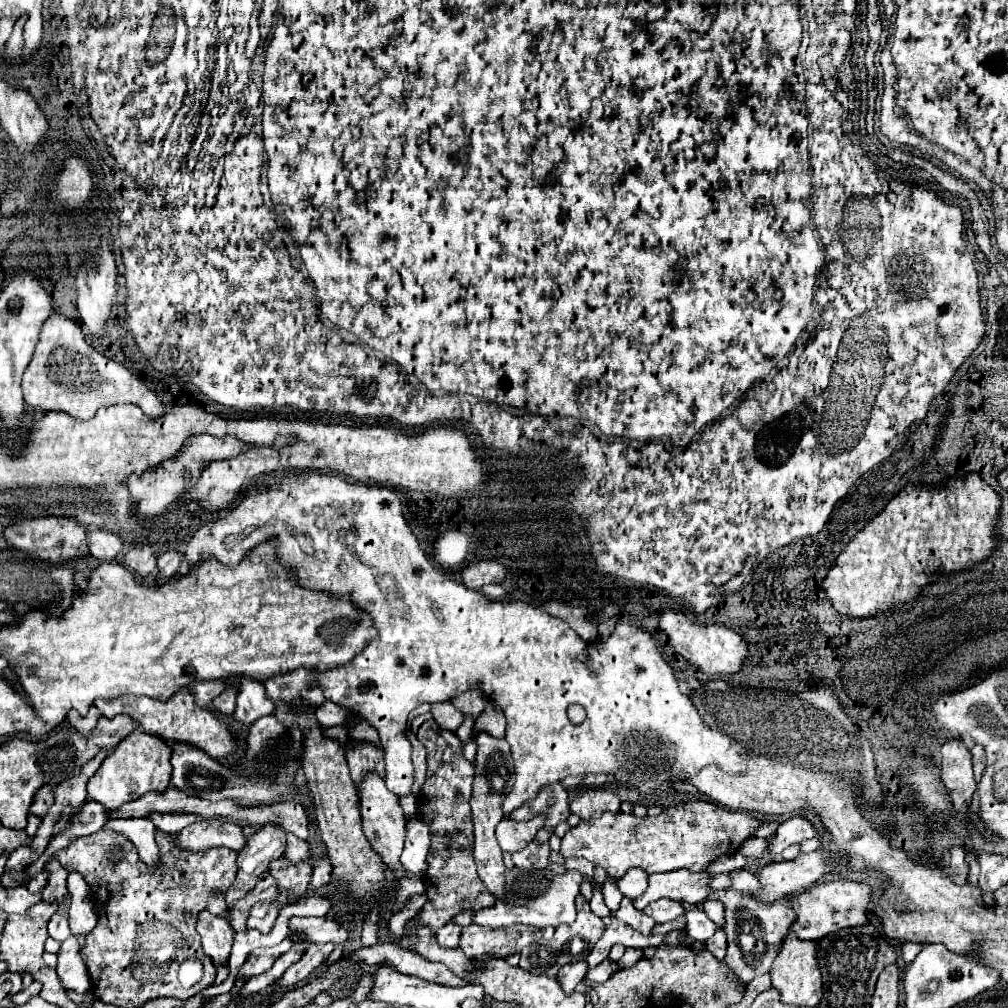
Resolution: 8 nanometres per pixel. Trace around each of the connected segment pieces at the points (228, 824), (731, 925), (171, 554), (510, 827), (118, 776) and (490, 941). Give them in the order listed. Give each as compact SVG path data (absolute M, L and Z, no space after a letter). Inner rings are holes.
M203 818L177 832L175 844L179 848L193 850L193 852L215 848L215 846L225 846L229 850L239 852L243 850L243 846L247 846L247 838L243 836L241 826L231 820Z
M717 890L711 894L711 900L721 900L725 904L725 932L729 942L725 964L743 982L749 984L753 978L763 976L771 970L775 954L779 954L779 944L783 942L791 922L795 920L795 912L789 906L789 898L791 896L771 904L763 904L755 896L735 890Z
M169 550L169 552L161 554L157 558L155 584L165 584L167 580L171 580L171 576L175 576L179 572L179 564L181 564L181 552Z
M537 814L533 820L527 822L515 822L509 818L503 818L497 826L497 840L503 852L515 854L529 846L529 842L535 838L537 830L543 826L543 816Z
M135 730L119 742L119 746L103 760L99 772L87 784L89 798L103 804L107 810L117 810L121 804L141 798L147 792L163 792L171 784L171 746L145 730Z
M477 924L463 926L459 948L469 958L490 955L495 958L505 959L511 954L521 952L531 942L541 940L541 930L533 926L509 926L509 928L483 928Z

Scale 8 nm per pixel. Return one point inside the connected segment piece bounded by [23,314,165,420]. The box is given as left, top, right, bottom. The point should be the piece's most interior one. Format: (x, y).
(66, 375)

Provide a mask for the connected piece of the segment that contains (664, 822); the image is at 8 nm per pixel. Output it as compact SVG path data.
M695 800L695 802L687 802L687 804L679 804L673 808L665 808L663 814L651 818L637 818L635 814L603 814L597 820L581 820L577 828L571 828L561 842L561 854L563 858L571 858L571 856L579 856L585 858L593 864L599 864L607 870L607 874L611 874L611 878L621 878L629 868L641 868L647 874L653 872L671 872L671 870L679 870L679 868L687 868L691 872L701 872L705 870L715 858L723 856L723 854L731 854L735 852L759 826L757 818L751 818L747 812L733 812L727 810L723 806L705 802L705 800Z

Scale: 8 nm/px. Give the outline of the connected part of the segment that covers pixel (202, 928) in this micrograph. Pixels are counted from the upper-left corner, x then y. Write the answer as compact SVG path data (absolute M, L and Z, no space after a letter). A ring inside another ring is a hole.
M209 910L199 914L197 932L201 934L201 944L207 956L213 958L215 964L225 964L229 950L233 946L233 930L225 918L213 916Z

